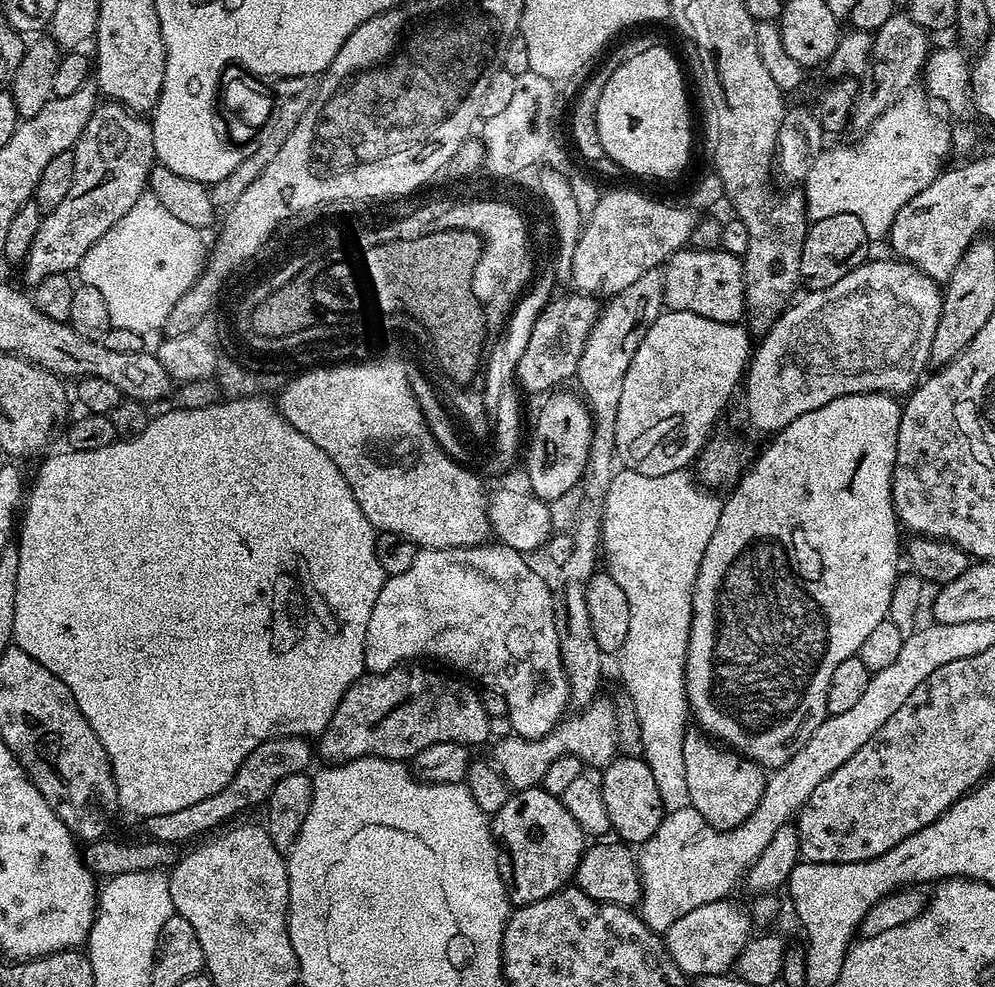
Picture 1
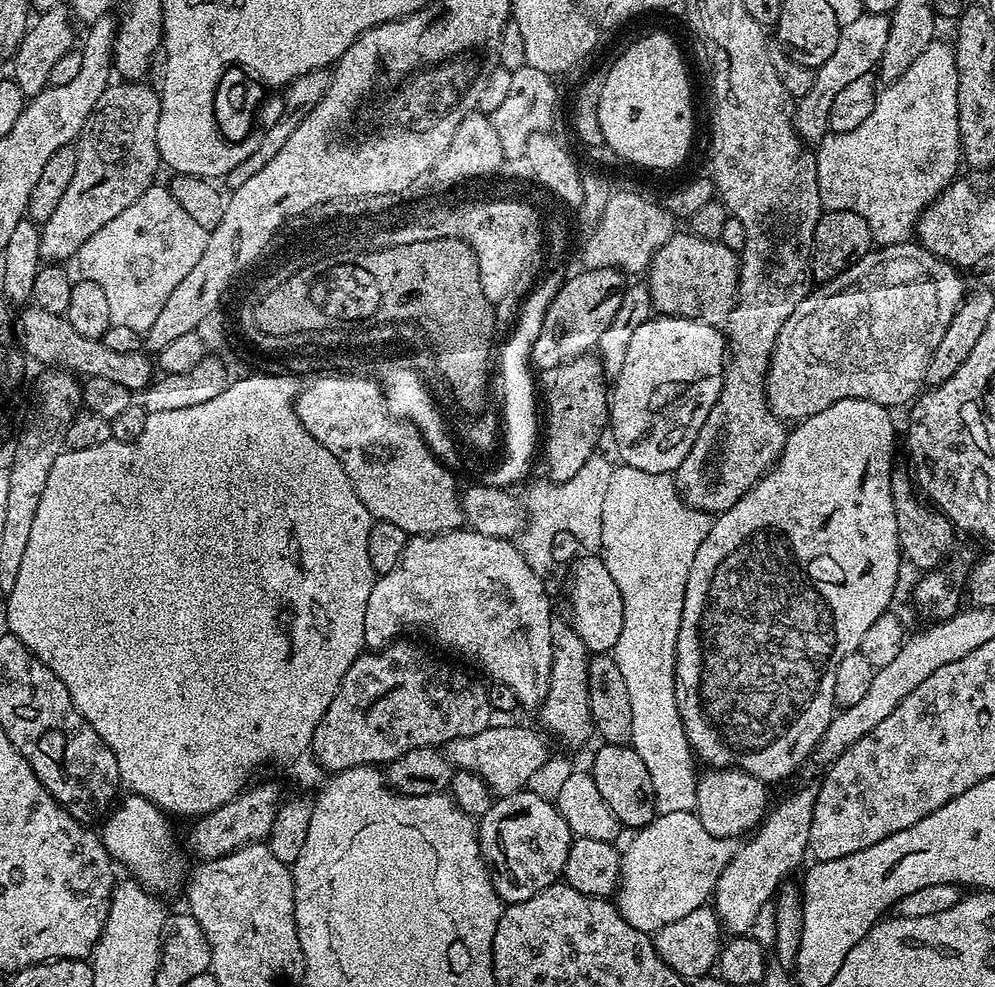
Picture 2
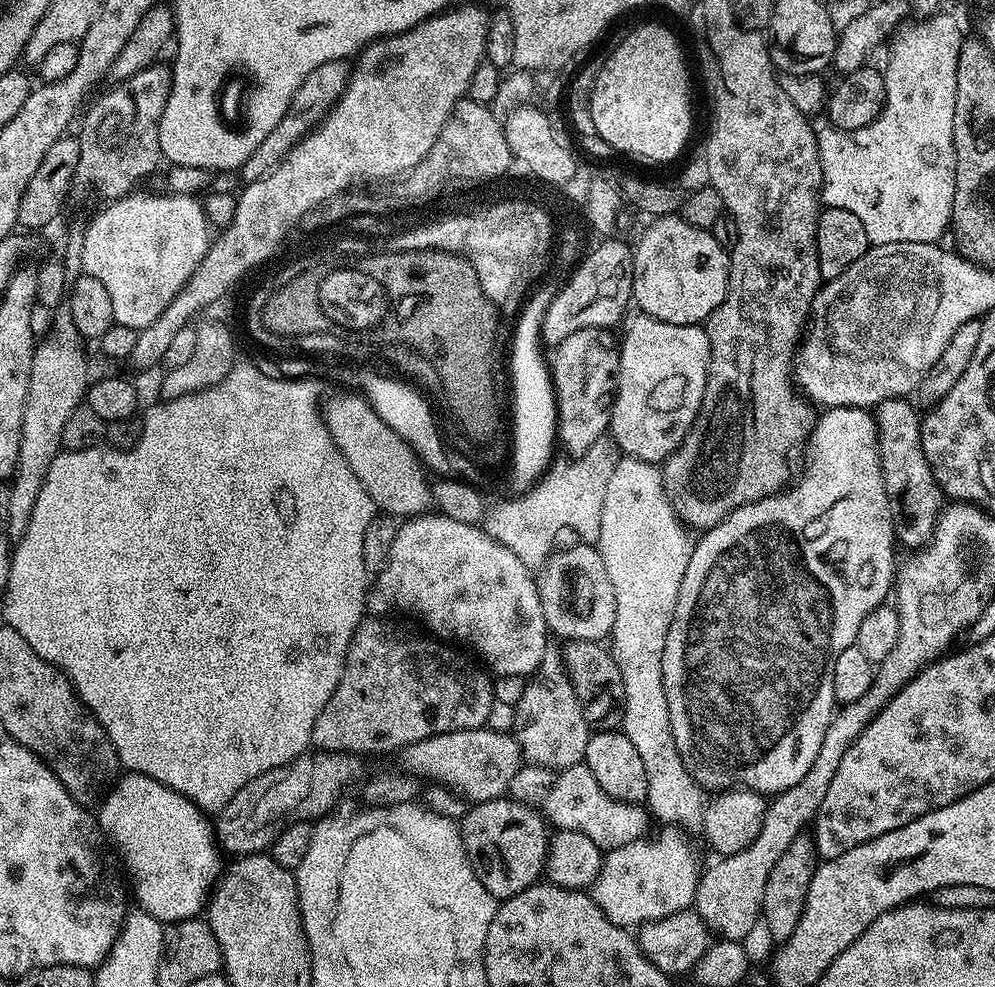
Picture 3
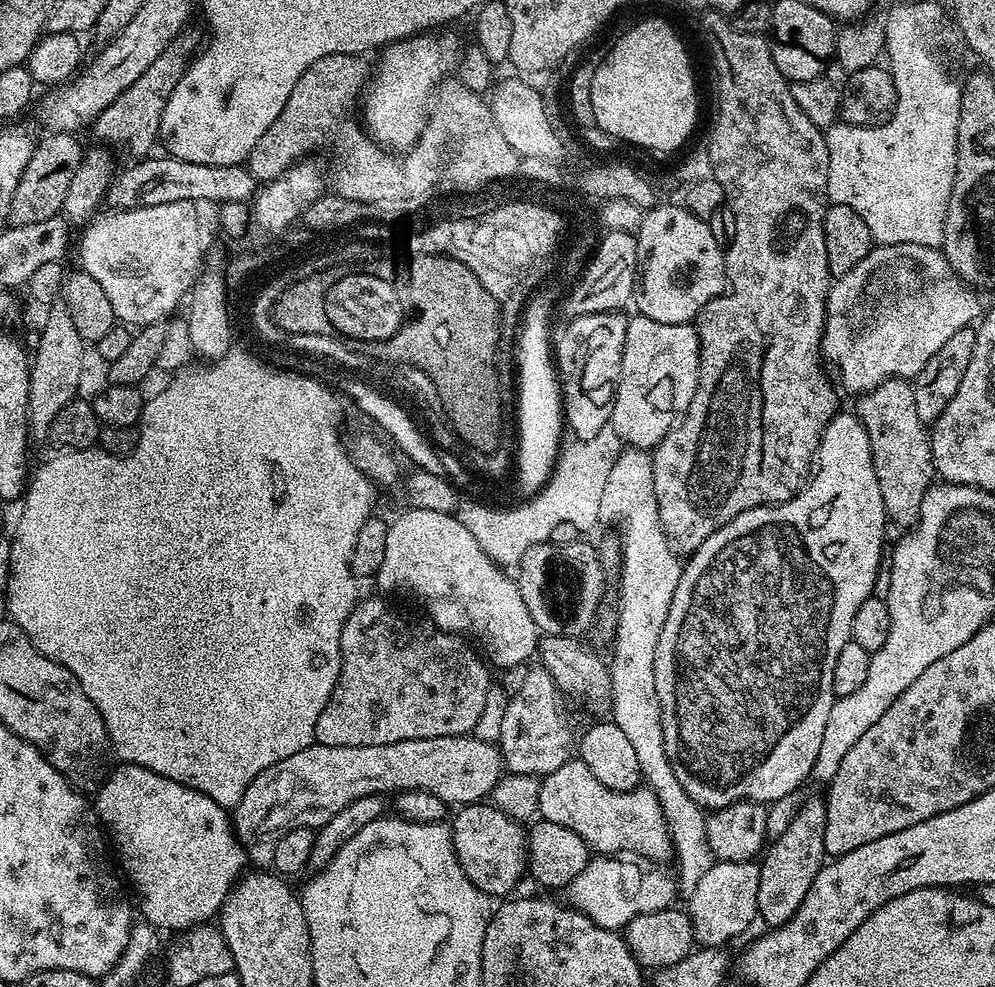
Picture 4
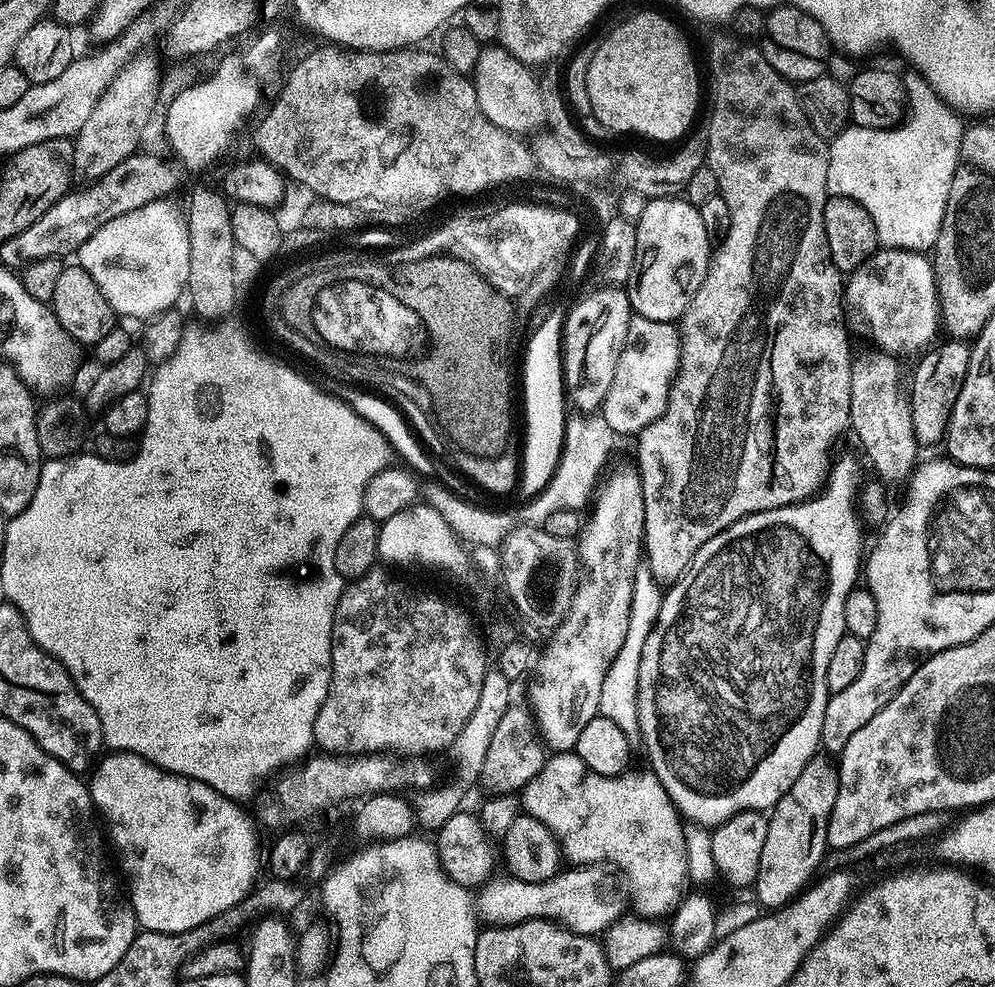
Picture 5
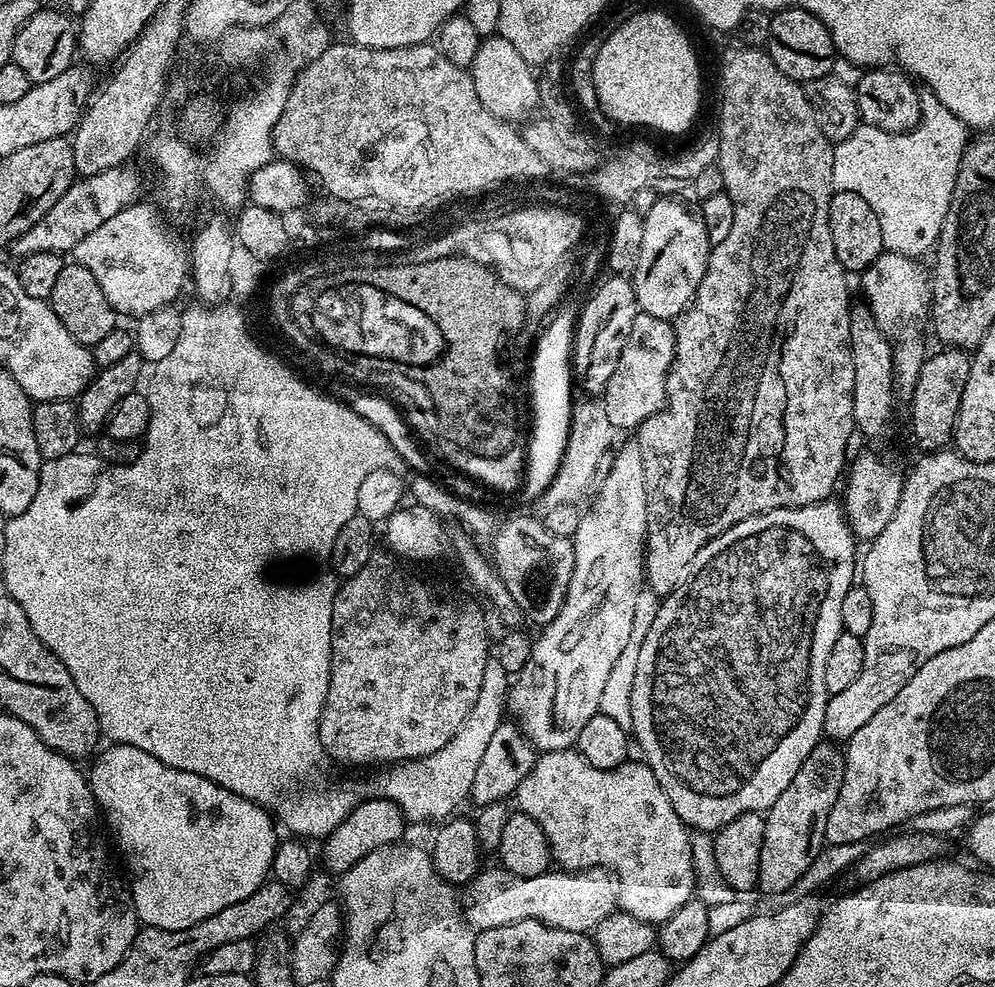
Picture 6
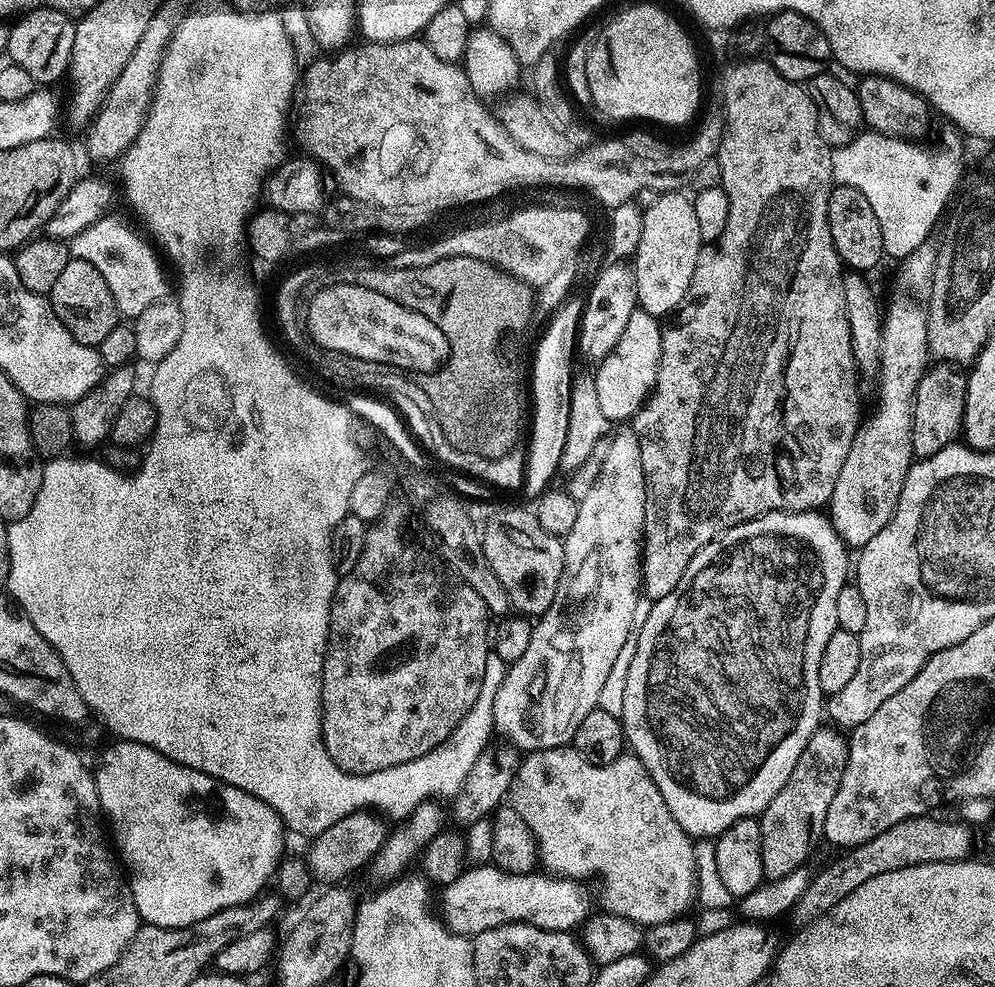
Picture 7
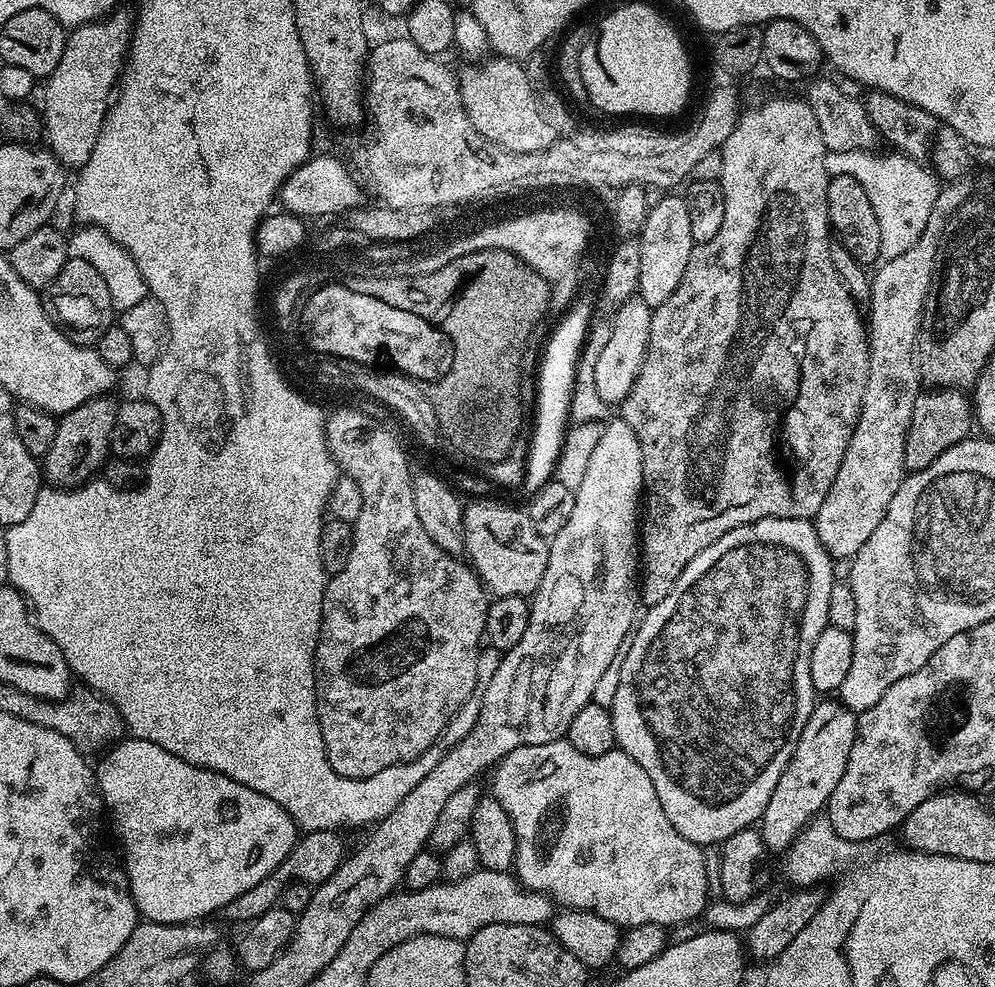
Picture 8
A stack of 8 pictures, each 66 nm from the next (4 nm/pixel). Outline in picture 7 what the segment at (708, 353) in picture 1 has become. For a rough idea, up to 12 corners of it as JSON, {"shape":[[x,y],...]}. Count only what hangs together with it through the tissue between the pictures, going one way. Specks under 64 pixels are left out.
{"shape":[[630,314],[595,369],[611,422],[628,422],[656,385],[662,324]]}

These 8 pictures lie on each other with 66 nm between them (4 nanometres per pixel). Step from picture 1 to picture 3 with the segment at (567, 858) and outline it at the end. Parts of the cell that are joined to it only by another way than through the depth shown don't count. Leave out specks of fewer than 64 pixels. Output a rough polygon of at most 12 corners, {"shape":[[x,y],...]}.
{"shape":[[506,796],[459,825],[474,874],[497,901],[541,879],[550,828]]}

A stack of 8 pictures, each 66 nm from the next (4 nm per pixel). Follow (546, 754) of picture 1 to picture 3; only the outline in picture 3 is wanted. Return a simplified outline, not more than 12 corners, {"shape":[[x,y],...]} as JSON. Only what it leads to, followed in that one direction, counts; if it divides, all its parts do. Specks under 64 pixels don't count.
{"shape":[[487,726],[399,749],[403,771],[468,802],[498,800],[522,766]]}

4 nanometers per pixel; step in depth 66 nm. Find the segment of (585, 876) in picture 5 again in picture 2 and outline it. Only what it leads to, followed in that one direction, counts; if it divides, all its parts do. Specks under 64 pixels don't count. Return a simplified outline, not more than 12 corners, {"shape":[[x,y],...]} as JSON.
{"shape":[[658,814],[620,858],[614,903],[654,934],[713,899],[736,840]]}

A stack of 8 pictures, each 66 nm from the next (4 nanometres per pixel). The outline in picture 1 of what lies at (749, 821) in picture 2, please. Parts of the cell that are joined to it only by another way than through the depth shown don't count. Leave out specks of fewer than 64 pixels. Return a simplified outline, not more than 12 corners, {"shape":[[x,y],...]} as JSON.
{"shape":[[699,730],[682,742],[690,807],[730,830],[762,802],[765,769]]}

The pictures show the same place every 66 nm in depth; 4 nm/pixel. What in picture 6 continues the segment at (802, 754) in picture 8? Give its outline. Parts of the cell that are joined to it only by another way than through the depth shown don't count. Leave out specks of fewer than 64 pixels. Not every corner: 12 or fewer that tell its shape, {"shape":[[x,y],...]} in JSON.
{"shape":[[816,744],[766,810],[756,883],[775,898],[826,844],[844,752]]}

